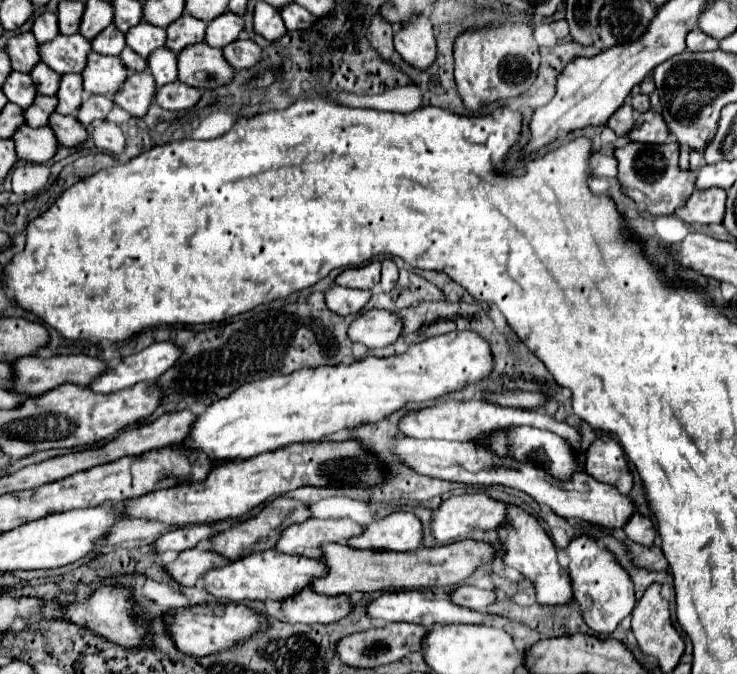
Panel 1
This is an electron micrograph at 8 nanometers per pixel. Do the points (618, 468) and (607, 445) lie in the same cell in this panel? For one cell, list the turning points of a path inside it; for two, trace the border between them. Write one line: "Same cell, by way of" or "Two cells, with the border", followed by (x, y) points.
Same cell, by way of (614, 464)

